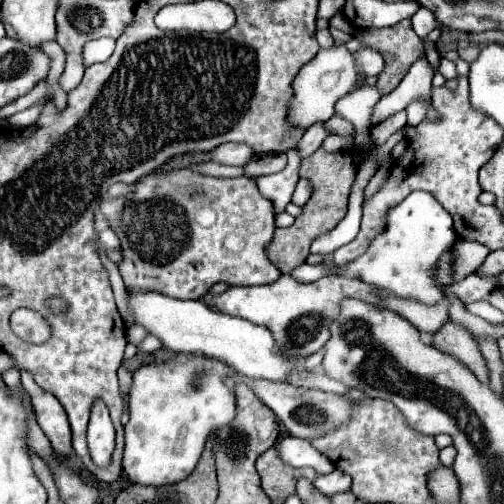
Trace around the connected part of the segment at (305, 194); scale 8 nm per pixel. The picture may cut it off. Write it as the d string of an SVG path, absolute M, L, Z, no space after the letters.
M299 180L297 188L295 188L295 194L292 196L293 204L305 204L311 196L311 184L307 180Z

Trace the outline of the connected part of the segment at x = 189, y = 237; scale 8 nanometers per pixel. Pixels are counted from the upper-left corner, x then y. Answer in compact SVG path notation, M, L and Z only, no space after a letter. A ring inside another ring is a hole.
M191 168L157 172L137 180L127 196L101 200L99 210L107 218L109 228L121 240L123 262L119 264L119 272L129 290L157 290L171 298L199 300L217 282L231 286L255 286L271 284L281 276L281 270L267 258L267 246L275 232L273 204L259 192L255 178L211 178L197 174ZM191 186L195 186L199 194L191 194ZM211 204L217 212L217 222L205 228L195 220L195 216L203 206Z

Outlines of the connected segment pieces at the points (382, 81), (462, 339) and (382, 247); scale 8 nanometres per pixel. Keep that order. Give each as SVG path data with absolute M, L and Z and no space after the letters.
M403 20L389 28L367 28L355 32L355 38L385 56L385 68L377 76L377 90L385 96L399 86L411 64L425 56L423 40L413 32L411 22Z
M447 322L435 336L433 336L433 346L453 354L457 360L461 360L481 382L489 382L489 370L487 362L479 352L479 346L475 338L463 330L461 326L455 326L453 322Z
M415 190L403 202L389 210L385 232L371 242L369 250L363 256L343 266L333 264L331 260L325 260L325 264L329 264L331 272L337 276L359 278L367 284L377 286L379 290L391 292L393 296L433 306L444 297L441 285L435 279L435 264L441 252L447 250L447 242L455 242L451 214L447 214L447 210L439 206L433 194Z

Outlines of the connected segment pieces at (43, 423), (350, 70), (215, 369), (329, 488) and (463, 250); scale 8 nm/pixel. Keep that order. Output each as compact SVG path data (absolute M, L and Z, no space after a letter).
M20 369L20 374L21 384L25 386L25 390L31 396L31 402L33 402L35 414L37 414L37 422L43 428L43 432L47 434L47 438L51 440L55 454L61 456L61 458L69 456L73 452L73 448L71 448L71 428L69 428L67 414L65 414L61 402L53 394L43 392L29 372Z
M333 46L327 50L319 50L317 56L299 70L295 76L295 98L291 98L291 106L287 108L287 118L295 128L307 130L315 122L327 122L335 114L335 102L349 94L351 88L355 88L359 78L359 68L355 66L355 60L351 52L345 46Z
M197 354L187 356L185 362L181 362L181 358L173 358L165 364L141 366L133 374L133 386L129 390L131 418L127 424L127 440L123 452L123 468L131 482L145 486L163 486L185 480L191 474L201 458L209 432L231 424L235 418L235 384L227 378L231 374L233 370L227 364Z
M333 470L331 474L325 474L325 476L317 476L313 480L313 486L327 498L335 496L335 494L341 494L341 492L347 492L351 490L351 478L347 474L343 474L341 470Z
M461 240L455 244L455 272L453 272L453 280L461 280L469 274L473 274L481 264L483 260L487 258L489 254L489 248L479 244L479 242L473 242L473 240Z

